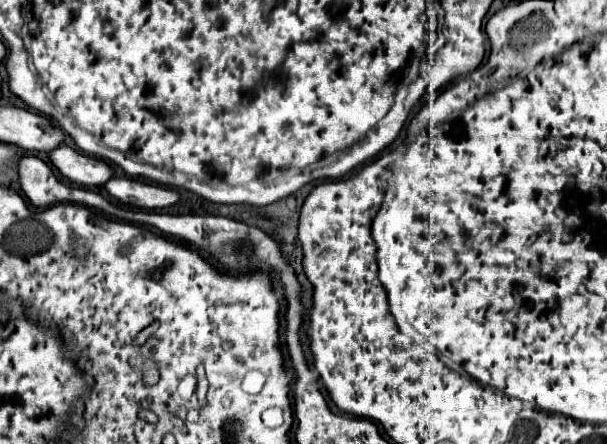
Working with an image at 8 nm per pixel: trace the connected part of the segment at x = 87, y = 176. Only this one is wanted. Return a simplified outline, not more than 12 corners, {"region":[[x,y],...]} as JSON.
{"region":[[67,144],[49,158],[79,186],[103,186],[113,176],[103,160]]}

